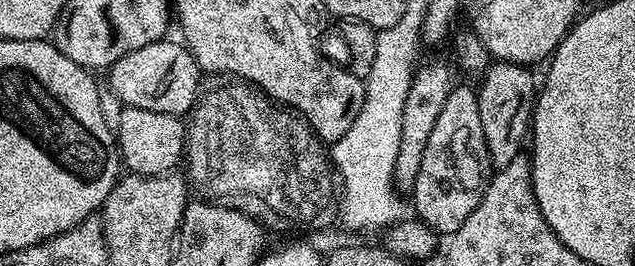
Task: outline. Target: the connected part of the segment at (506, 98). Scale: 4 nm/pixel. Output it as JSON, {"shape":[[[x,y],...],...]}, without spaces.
{"shape":[[[500,61],[490,62],[480,80],[479,86],[479,117],[483,121],[483,133],[485,134],[485,144],[487,145],[487,153],[489,154],[490,164],[494,168],[500,169],[511,165],[513,158],[519,154],[517,147],[517,131],[513,126],[517,123],[517,118],[521,115],[521,110],[525,107],[525,102],[532,100],[535,95],[535,87],[533,91],[533,75],[532,70],[528,66],[521,66],[517,63],[507,63]]]}

